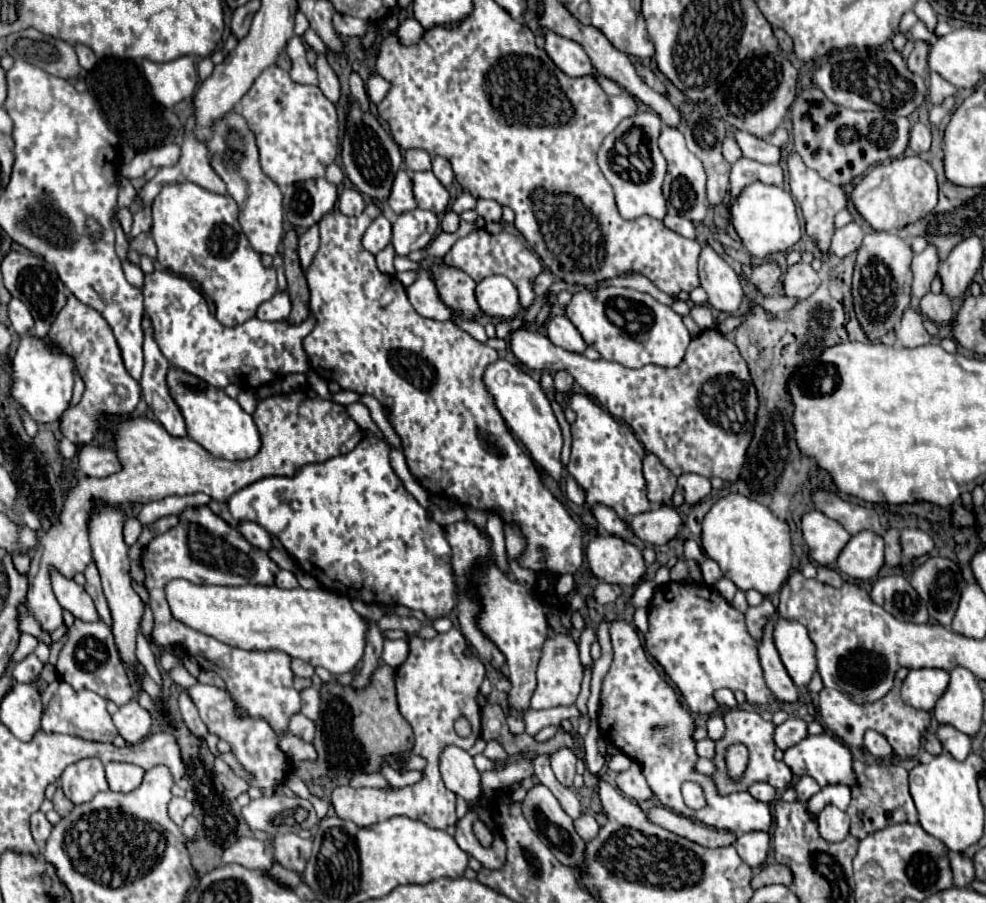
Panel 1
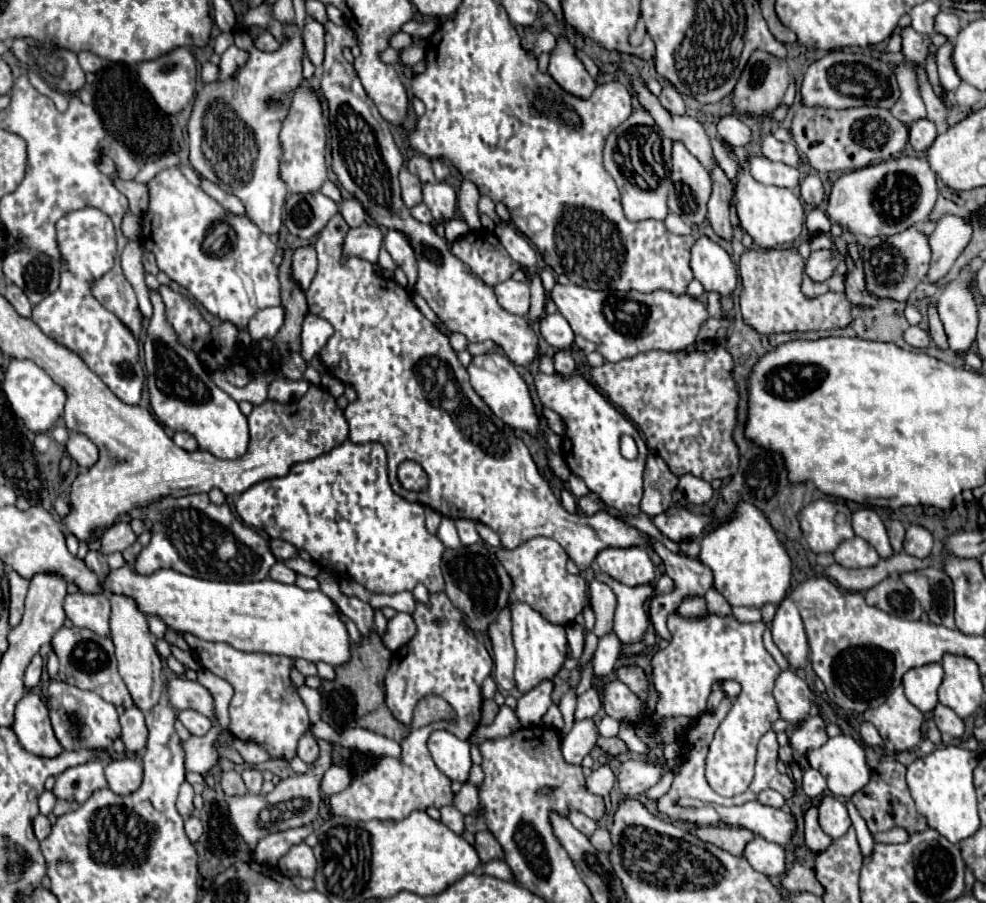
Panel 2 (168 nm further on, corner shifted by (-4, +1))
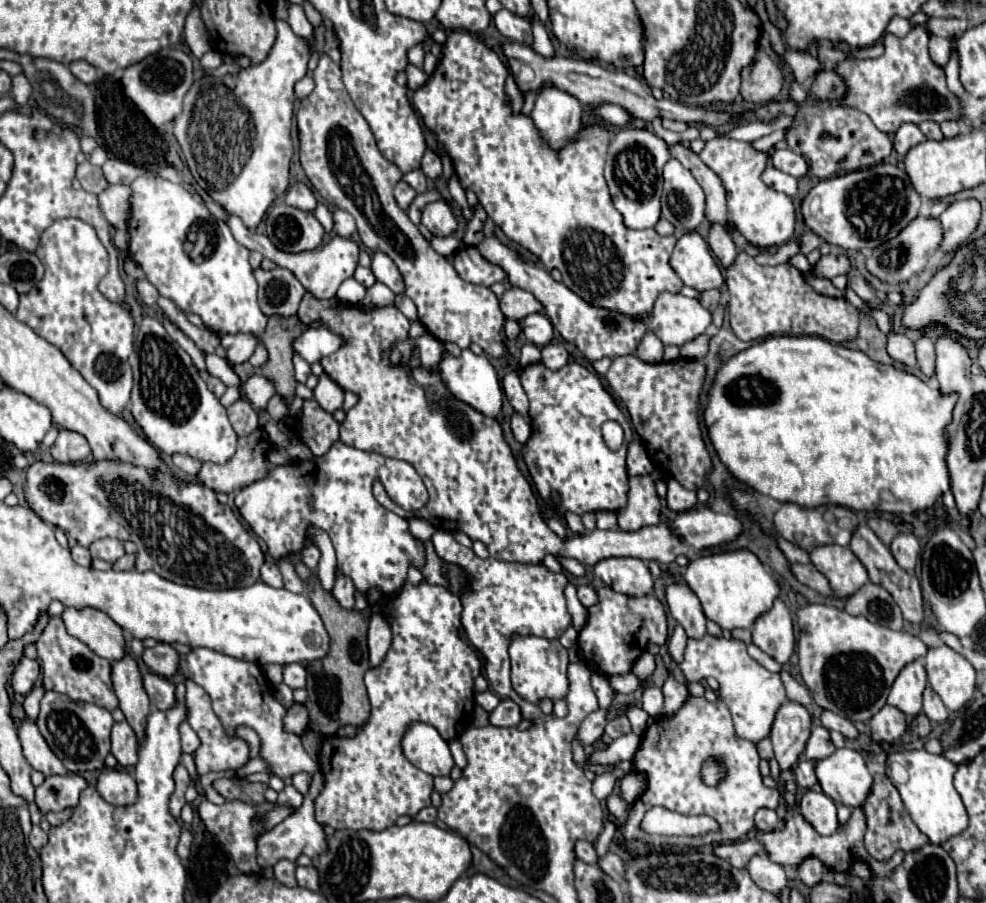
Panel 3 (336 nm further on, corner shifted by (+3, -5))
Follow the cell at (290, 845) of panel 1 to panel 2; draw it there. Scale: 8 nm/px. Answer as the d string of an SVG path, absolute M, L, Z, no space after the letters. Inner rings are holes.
M297 843L289 849L287 855L283 855L277 863L278 871L287 877L313 877L317 867L317 861L313 857L313 849L305 843Z

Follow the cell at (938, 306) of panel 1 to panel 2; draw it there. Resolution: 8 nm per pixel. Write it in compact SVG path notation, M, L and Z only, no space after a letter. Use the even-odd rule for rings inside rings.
M929 303L929 309L927 309L927 317L929 317L929 335L931 339L937 343L937 347L941 351L945 351L949 347L947 343L947 333L943 329L943 323L939 319L939 313L937 313L937 307L933 303Z

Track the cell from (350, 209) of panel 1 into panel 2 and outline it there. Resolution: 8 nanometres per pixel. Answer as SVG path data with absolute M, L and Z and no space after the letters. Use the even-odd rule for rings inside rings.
M349 197L349 199L341 201L339 213L345 217L345 221L347 221L349 227L359 227L367 219L365 209L361 207L361 203L355 197Z

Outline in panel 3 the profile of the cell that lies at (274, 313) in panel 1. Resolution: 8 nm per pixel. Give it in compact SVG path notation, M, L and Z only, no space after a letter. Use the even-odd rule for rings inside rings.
M224 335L220 347L224 351L224 359L230 365L240 365L250 359L258 343L260 341L254 335Z

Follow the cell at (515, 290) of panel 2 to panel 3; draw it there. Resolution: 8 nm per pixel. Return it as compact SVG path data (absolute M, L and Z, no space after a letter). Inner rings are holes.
M510 287L500 297L500 309L506 319L524 319L526 315L542 311L542 303L532 293L522 291L518 287Z

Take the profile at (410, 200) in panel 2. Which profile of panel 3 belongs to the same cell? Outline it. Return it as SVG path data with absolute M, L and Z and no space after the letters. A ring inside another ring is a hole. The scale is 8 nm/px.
M398 181L398 183L396 183L396 187L394 187L394 197L396 197L396 203L406 211L406 209L410 207L412 199L416 197L416 191L414 191L408 183Z

